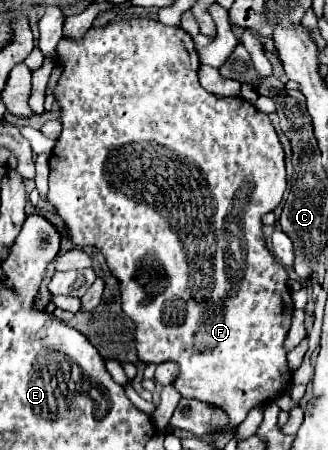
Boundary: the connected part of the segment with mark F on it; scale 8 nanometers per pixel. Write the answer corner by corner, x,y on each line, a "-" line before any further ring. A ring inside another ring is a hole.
141,18
141,20
131,20
131,22
121,22
121,24
109,24
105,28
91,28
89,34
83,38
83,40
67,40
63,38
61,40
61,46
57,48
59,50
59,62
63,64
63,78
59,82
59,88
57,88
57,102
61,106
61,124
63,124
63,132
51,152
51,174
49,174
49,202
55,206
57,214
61,216
63,220
63,226
65,226
65,232
67,232
67,238
71,240
71,244
79,246
79,248
97,248
99,252
103,252
105,256
105,262
107,262
107,268
109,272
117,278
119,282
119,290
121,290
121,308
123,312
133,320
135,324
135,348
137,348
137,358
145,364
161,364
161,362
175,362
179,364
179,370
177,370
177,376
173,380
173,386
177,388
177,392
183,396
183,398
195,398
199,402
205,402
213,408
221,408
225,414
227,414
227,424
223,428
217,428
213,434
217,432
227,432
227,430
235,430
249,414
249,410
257,408
257,406
267,406
269,402
273,402
275,398
279,398
279,394
283,396
283,392
287,390
293,374
289,370
289,364
287,364
287,350
283,346
285,342
285,336
291,328
291,318
293,318
293,300
291,300
291,292
287,288
287,272
285,268
275,262
273,254
267,250
265,242
263,242
263,222
261,222
261,216
271,212
281,200
283,200
283,194
285,194
285,188
287,188
287,172
285,172
285,152
283,152
283,146
279,142
279,136
269,120
267,114
259,112
253,104
249,104
245,98
217,98
213,94
209,94
207,90
201,88
199,80
197,80
197,70
201,66
199,62
199,56
195,54
195,44
191,40
191,36
181,30
181,28
171,28
171,26
163,26
161,22
157,20
147,20
147,18

